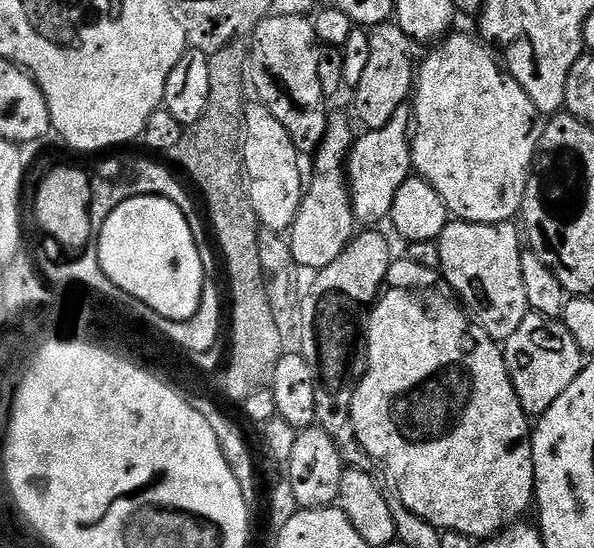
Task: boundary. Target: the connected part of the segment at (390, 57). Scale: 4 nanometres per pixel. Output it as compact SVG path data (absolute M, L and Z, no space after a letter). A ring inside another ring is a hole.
M389 21L371 28L368 31L370 58L362 73L362 81L354 88L356 95L356 115L365 124L367 130L382 129L400 107L409 102L414 91L414 44L402 33L402 29L394 21Z

